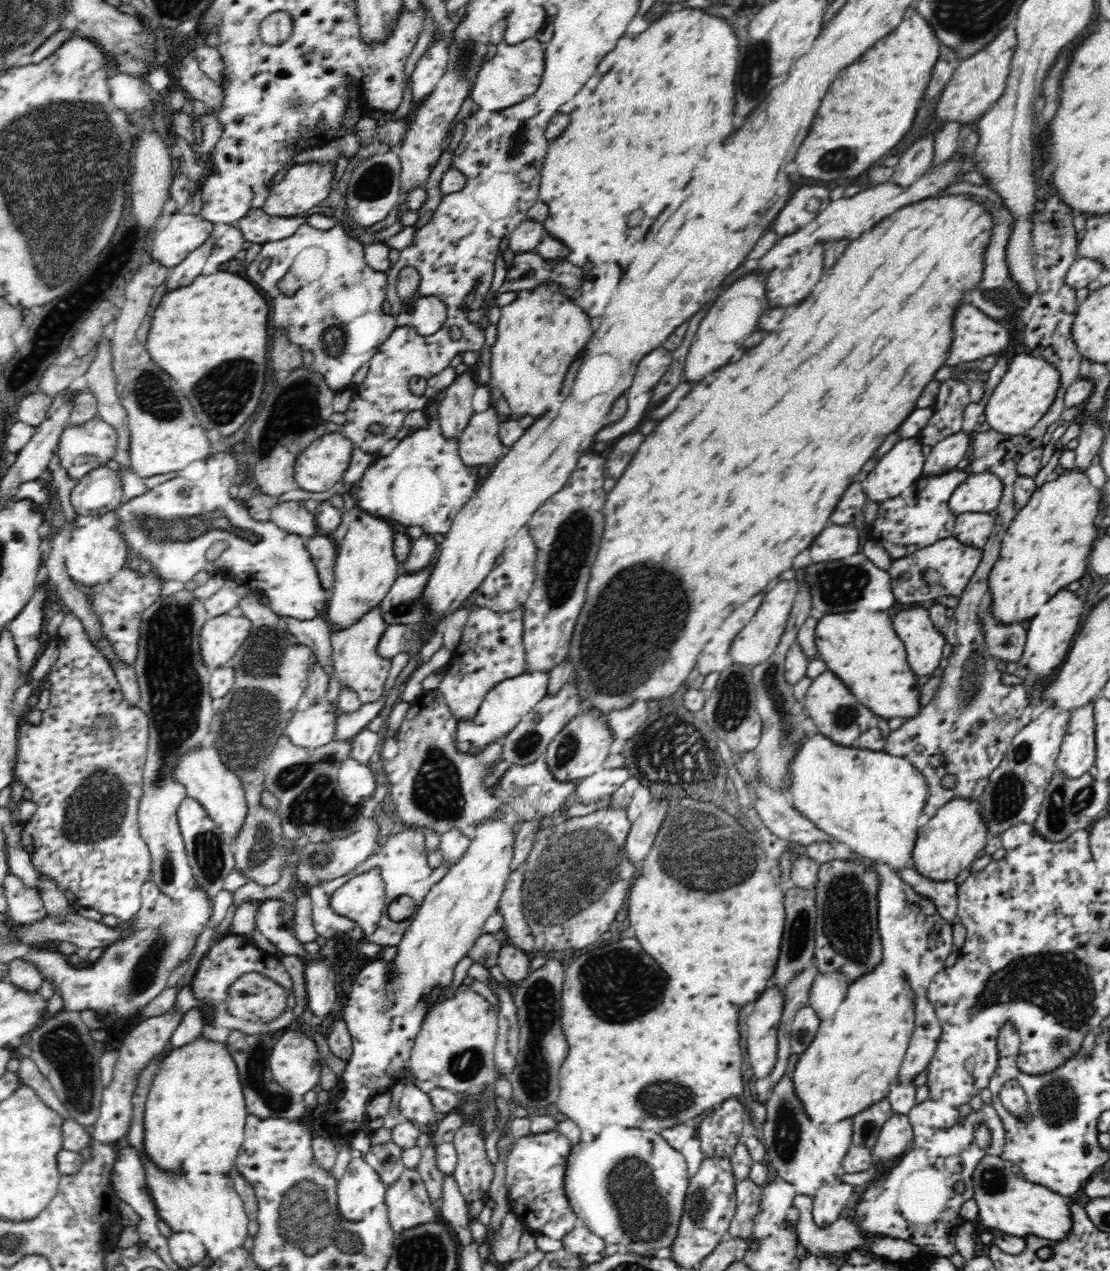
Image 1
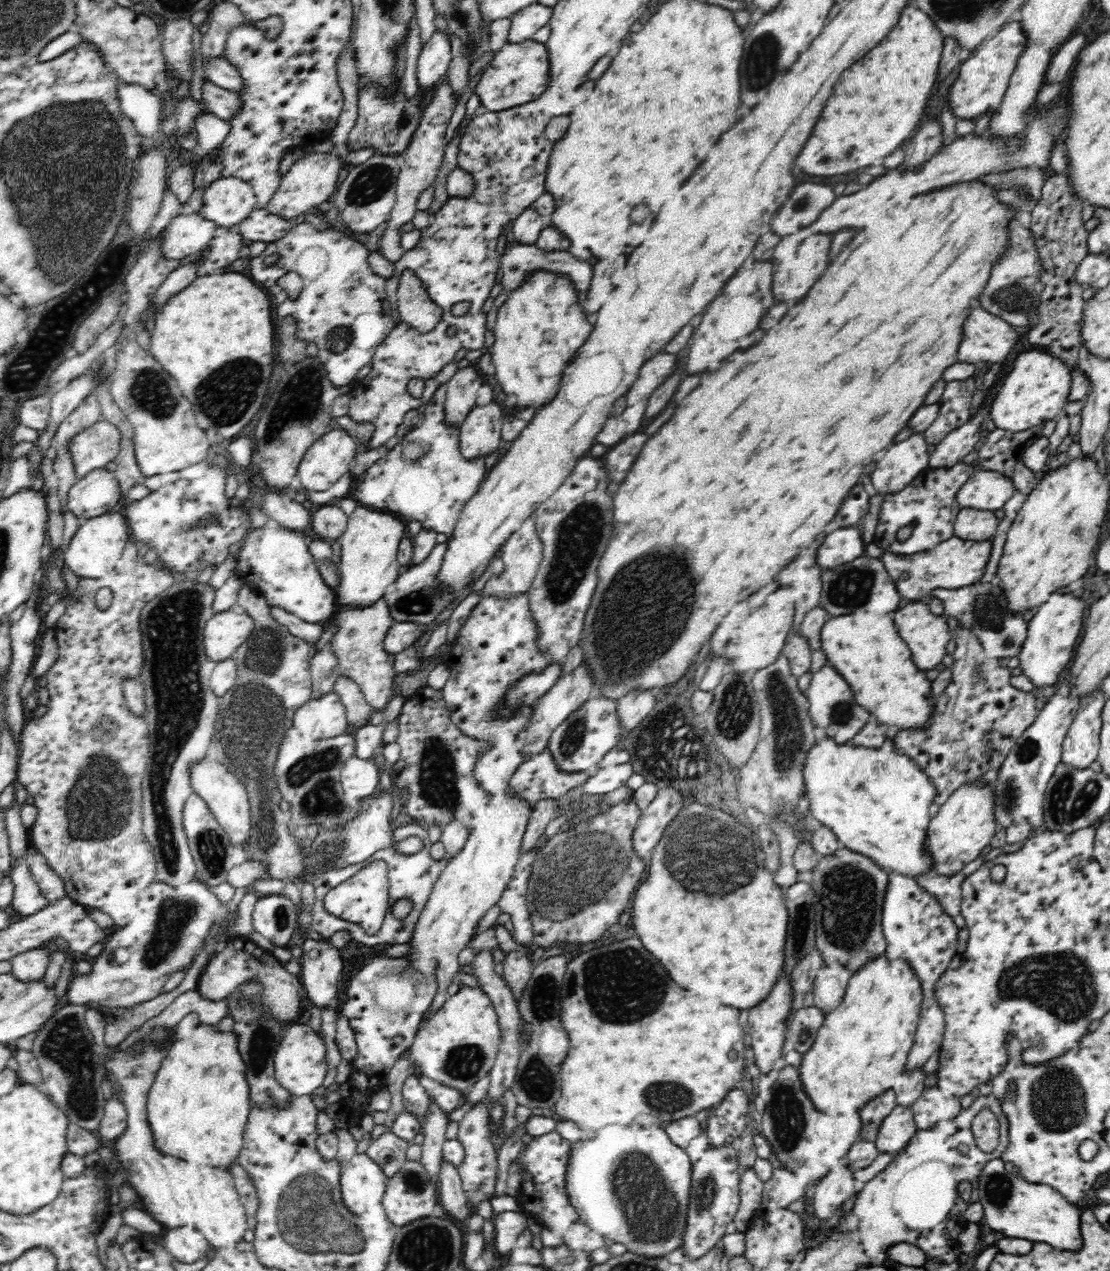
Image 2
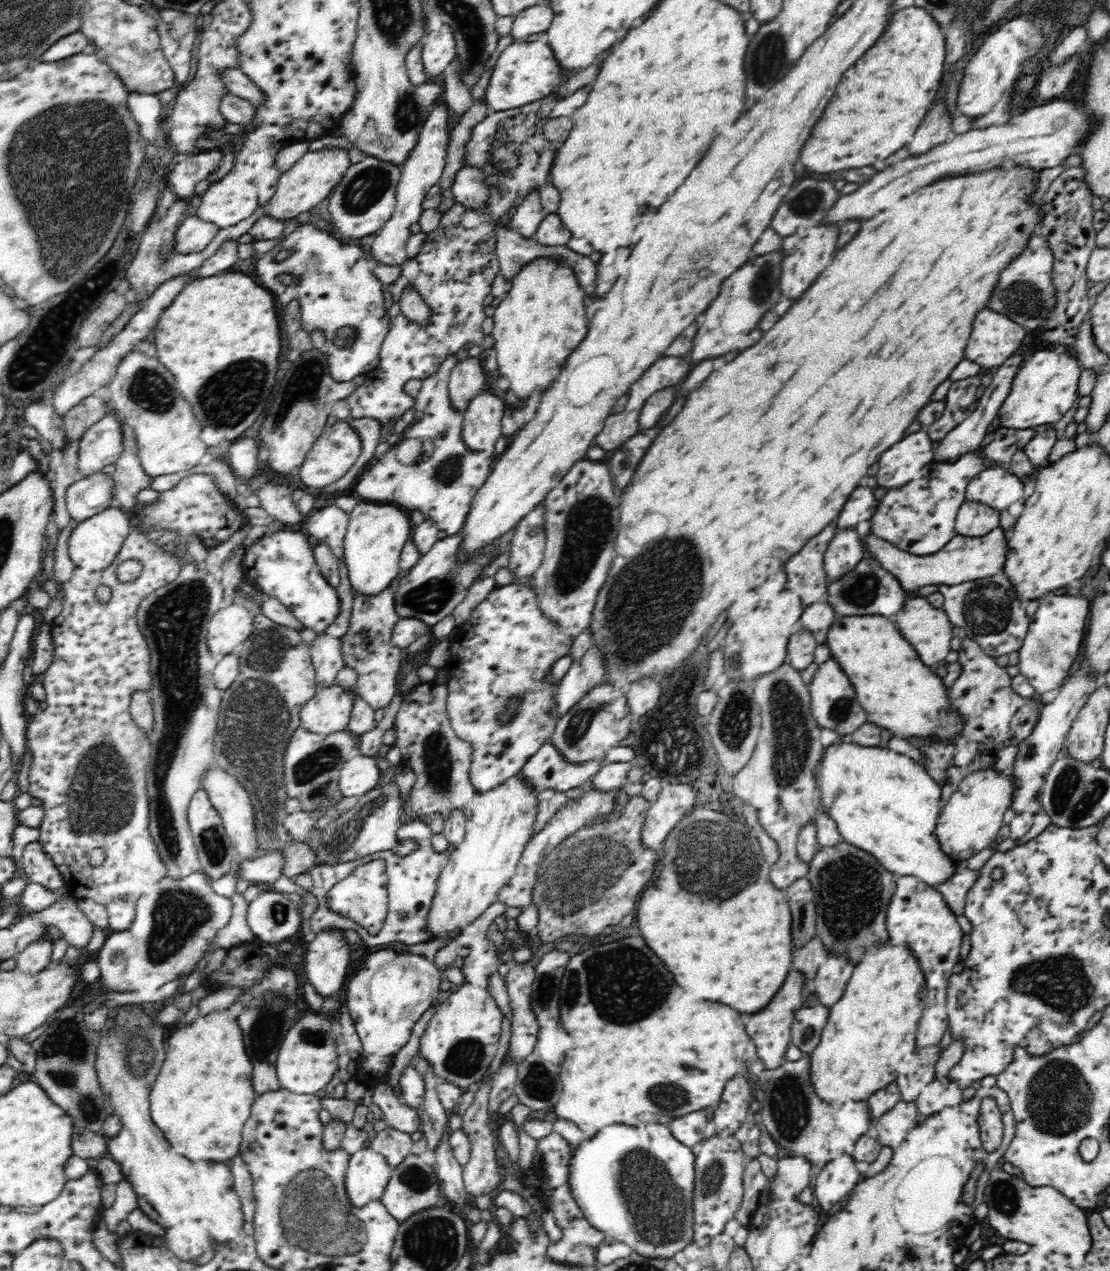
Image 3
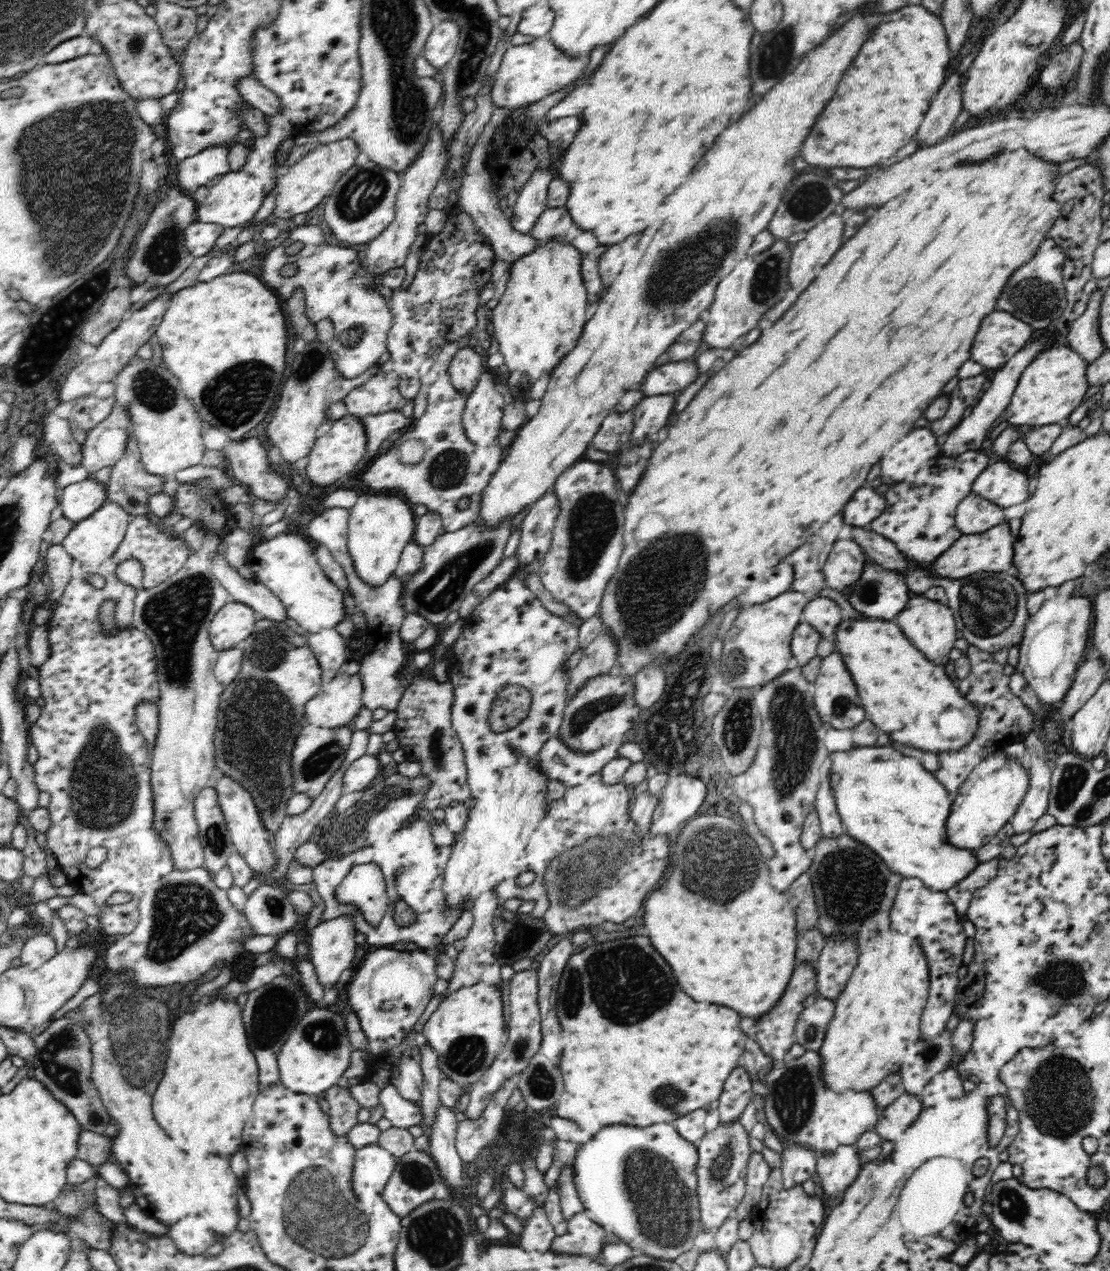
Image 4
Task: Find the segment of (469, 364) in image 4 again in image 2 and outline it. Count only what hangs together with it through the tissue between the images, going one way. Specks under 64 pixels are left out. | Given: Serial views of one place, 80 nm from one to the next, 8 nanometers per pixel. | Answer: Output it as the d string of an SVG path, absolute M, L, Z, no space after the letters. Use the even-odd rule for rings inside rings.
M468 367L458 372L447 382L444 402L444 422L448 427L462 426L468 413L475 407L478 388L485 383L480 372Z

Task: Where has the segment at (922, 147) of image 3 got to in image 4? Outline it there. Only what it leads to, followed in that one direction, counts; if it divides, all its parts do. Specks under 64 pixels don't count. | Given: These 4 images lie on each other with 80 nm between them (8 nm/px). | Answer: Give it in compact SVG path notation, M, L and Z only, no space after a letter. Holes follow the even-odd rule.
M952 74L950 80L936 94L916 134L916 140L920 146L936 145L953 134L950 129L963 110L962 92L965 82L965 80L961 82L961 78Z

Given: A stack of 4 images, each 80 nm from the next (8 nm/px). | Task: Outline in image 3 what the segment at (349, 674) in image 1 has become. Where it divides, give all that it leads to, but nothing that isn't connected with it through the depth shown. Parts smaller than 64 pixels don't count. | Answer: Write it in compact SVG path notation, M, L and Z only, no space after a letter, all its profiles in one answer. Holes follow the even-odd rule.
M386 588L378 596L370 598L356 596L349 618L348 631L340 638L344 667L356 670L358 695L370 704L374 711L384 709L399 693L396 680L403 661L402 650L390 643L393 629L400 620L394 609L393 590Z

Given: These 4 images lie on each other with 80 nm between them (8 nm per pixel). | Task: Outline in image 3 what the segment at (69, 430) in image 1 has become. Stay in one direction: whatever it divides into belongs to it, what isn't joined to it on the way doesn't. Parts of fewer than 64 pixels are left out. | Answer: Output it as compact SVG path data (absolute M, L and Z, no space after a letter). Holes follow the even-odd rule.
M107 414L82 434L78 444L79 474L88 476L100 472L120 458L123 438L118 422L116 415Z

